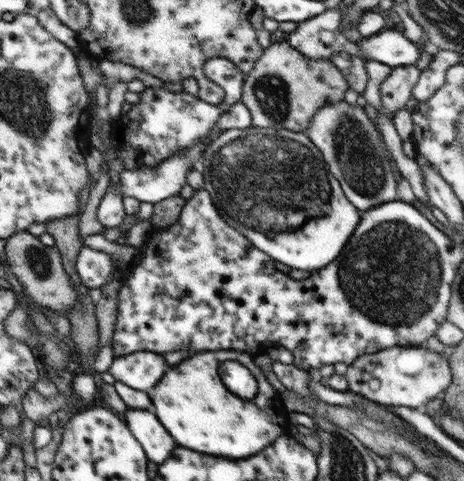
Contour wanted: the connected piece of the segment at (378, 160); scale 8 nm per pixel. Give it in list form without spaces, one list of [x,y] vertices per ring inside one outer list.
[[[344,100],[322,106],[303,133],[322,153],[330,172],[338,179],[344,196],[363,213],[379,204],[398,200],[395,174],[392,172],[390,152],[376,126],[356,104]]]

